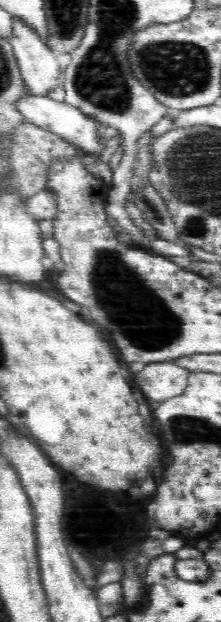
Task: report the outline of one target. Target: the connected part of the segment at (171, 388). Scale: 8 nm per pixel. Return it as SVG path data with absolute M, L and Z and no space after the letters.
M154 361L135 376L135 384L145 394L145 398L160 404L183 394L190 374L187 369L177 366L174 362Z

